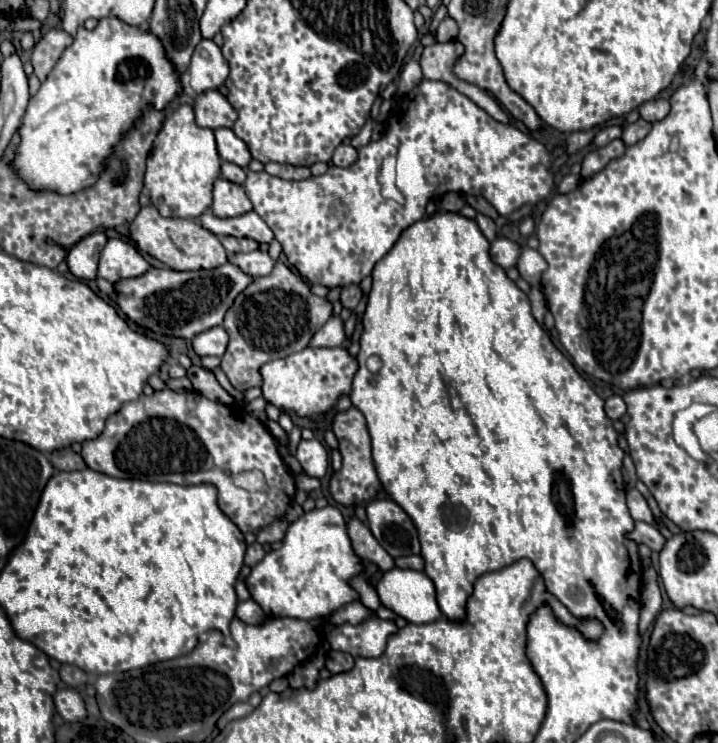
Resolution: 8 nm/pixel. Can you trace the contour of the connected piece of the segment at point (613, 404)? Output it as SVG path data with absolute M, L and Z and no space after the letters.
M611 396L605 400L605 414L611 418L611 420L619 420L623 414L625 414L625 402L621 396Z

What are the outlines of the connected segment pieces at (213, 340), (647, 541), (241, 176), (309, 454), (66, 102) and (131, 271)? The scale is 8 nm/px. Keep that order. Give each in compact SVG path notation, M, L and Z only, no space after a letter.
M215 326L193 338L193 350L199 356L219 356L221 358L225 354L227 342L229 342L227 332L221 326Z
M635 522L635 528L627 532L627 537L637 544L645 544L652 551L660 552L665 544L665 537L659 534L659 530L654 524L647 522Z
M223 162L223 166L221 166L221 176L223 176L225 180L233 182L233 184L243 184L247 174L245 174L243 168L239 168L239 166L235 166L235 164L229 164L229 162Z
M301 440L297 446L297 460L303 468L305 474L315 476L315 478L323 478L329 466L327 460L327 450L323 448L323 444L319 440Z
M115 16L101 18L93 30L81 26L73 38L73 44L67 46L47 80L29 100L29 108L19 128L21 142L15 148L11 168L35 192L51 190L57 194L75 194L87 186L93 186L95 178L103 172L107 154L111 154L119 138L135 126L135 120L143 114L143 108L151 106L155 110L165 110L181 92L183 84L179 72L171 66L171 60L163 54L163 42L159 42L151 30L125 24Z
M111 238L101 250L97 276L117 282L121 278L135 278L149 270L149 262L137 252L137 248L125 240Z

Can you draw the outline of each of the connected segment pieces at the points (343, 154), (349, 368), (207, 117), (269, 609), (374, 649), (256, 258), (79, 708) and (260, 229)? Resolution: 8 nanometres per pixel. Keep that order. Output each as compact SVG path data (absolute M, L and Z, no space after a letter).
M339 144L337 150L335 150L335 154L333 154L333 160L331 160L331 162L333 162L335 166L347 168L347 166L351 166L355 160L357 160L357 150L355 150L353 146L349 146L349 144Z
M341 346L339 348L305 348L301 352L287 356L287 358L267 362L267 366L263 366L263 370L259 370L259 372L261 372L261 378L263 378L263 384L261 384L263 398L269 404L283 408L287 412L293 410L299 416L315 416L315 414L323 414L325 410L331 410L337 404L341 394L349 394L353 376L357 372L357 360Z
M207 90L201 96L195 98L195 120L203 128L231 128L237 120L235 108L229 104L229 100L219 90Z
M325 506L321 510L315 508L295 520L283 538L283 546L279 550L267 552L265 558L251 568L251 574L247 576L245 584L251 592L251 598L261 606L267 616L315 620L329 616L343 604L359 600L359 594L349 586L349 580L359 572L363 572L363 560L351 548L351 540L347 536L341 512L335 506Z
M371 616L359 626L343 624L333 628L333 632L329 634L329 644L333 650L349 652L355 658L377 658L383 654L387 638L395 630L397 626L393 620L381 620L379 616Z
M253 250L247 254L233 254L229 258L229 262L239 266L239 270L243 270L245 274L251 274L251 276L267 276L267 274L271 274L273 264L275 264L275 260L271 260L269 254L261 252L261 250Z
M61 688L55 692L55 710L61 714L63 720L67 722L79 722L87 716L87 710L85 710L85 704L83 704L83 698L79 696L77 690L73 688Z
M211 210L199 216L203 228L211 230L217 236L235 236L235 238L251 238L259 244L269 244L273 240L271 228L261 220L257 212L247 212L235 218L217 218Z

